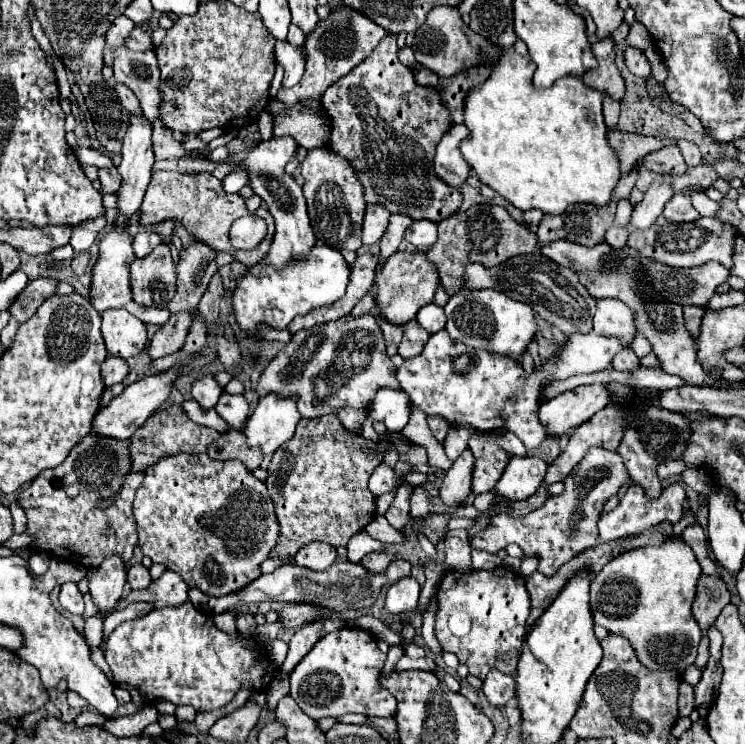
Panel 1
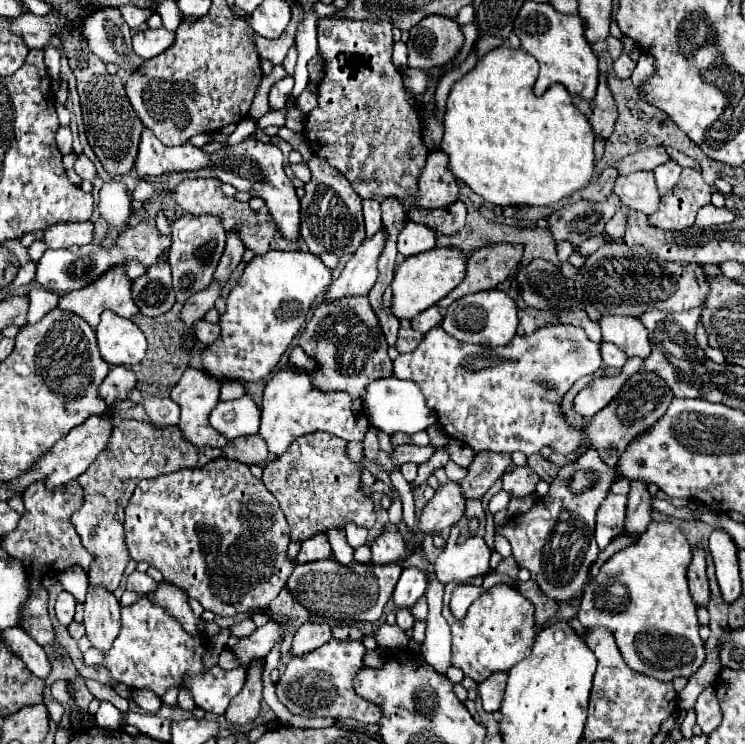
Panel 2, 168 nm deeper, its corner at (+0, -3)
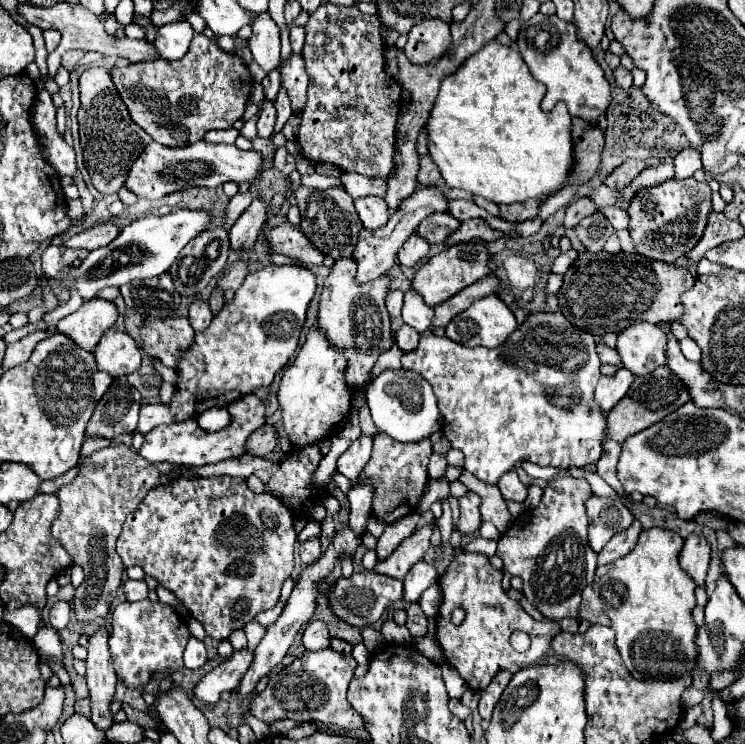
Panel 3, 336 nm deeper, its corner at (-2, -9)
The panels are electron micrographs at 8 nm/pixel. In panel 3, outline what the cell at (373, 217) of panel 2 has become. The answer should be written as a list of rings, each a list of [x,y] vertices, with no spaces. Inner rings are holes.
[[[364,196],[364,198],[356,198],[354,204],[366,230],[378,230],[388,222],[388,206],[382,198]]]

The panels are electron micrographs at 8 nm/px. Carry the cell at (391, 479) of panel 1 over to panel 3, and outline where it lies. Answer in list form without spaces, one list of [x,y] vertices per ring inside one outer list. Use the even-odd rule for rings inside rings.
[[[360,434],[360,438],[354,440],[352,446],[338,458],[338,472],[350,478],[352,482],[356,482],[370,456],[370,450],[372,450],[372,438]]]

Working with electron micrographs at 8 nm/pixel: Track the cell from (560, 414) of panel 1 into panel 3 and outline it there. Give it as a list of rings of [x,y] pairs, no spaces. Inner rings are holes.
[[[620,368],[614,376],[602,376],[594,396],[600,408],[604,408],[604,412],[610,412],[626,396],[632,380],[634,380],[634,374],[628,372],[626,368]]]

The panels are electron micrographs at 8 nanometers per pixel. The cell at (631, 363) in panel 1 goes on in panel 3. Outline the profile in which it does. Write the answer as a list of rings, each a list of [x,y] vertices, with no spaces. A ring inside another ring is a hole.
[[[598,342],[598,344],[596,344],[596,352],[598,352],[602,364],[616,364],[616,366],[620,366],[620,356],[618,356],[618,352],[616,352],[614,348],[606,346],[604,342]]]

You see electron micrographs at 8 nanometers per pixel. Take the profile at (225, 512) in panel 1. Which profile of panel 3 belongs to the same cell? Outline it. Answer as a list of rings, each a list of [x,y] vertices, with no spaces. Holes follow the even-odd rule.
[[[212,476],[212,478],[194,478],[194,480],[176,478],[176,480],[172,480],[164,486],[154,488],[152,492],[148,492],[148,496],[138,506],[138,510],[132,512],[126,518],[124,530],[122,530],[122,534],[118,538],[118,544],[116,544],[116,552],[120,554],[124,568],[140,566],[148,576],[154,576],[164,588],[174,592],[176,598],[184,604],[184,608],[192,614],[192,618],[196,618],[204,626],[206,636],[210,636],[214,640],[226,640],[232,630],[244,628],[246,622],[254,620],[254,616],[258,612],[264,612],[264,610],[272,608],[278,602],[282,582],[294,570],[294,540],[296,540],[296,532],[294,532],[294,526],[292,526],[292,512],[288,508],[284,508],[284,504],[278,498],[274,498],[272,494],[254,494],[254,492],[250,492],[248,486],[246,486],[246,480],[232,478],[232,476]]]

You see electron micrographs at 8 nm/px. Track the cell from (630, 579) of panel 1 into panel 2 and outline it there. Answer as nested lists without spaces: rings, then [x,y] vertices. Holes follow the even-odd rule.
[[[652,522],[634,546],[608,558],[598,576],[586,584],[578,620],[588,628],[610,628],[632,670],[660,682],[676,676],[688,678],[706,658],[698,636],[696,606],[688,594],[686,568],[690,562],[692,546],[686,536],[668,522]]]

